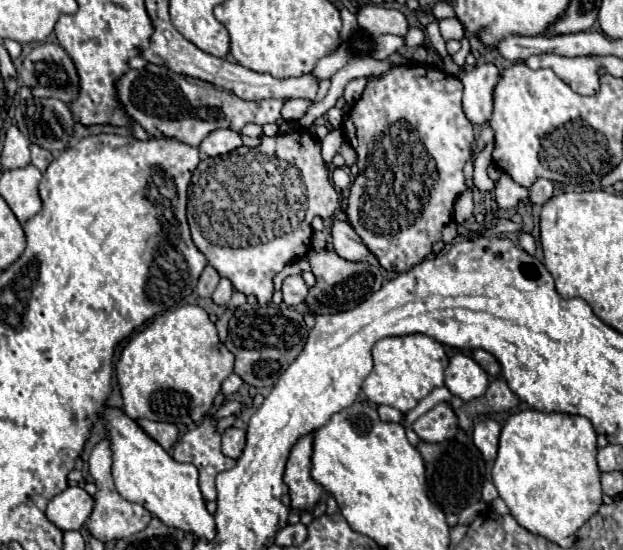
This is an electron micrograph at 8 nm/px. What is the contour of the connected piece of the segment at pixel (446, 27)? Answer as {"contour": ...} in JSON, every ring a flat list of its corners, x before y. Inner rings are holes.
{"contour":[[452,17,452,19,442,19,440,21,440,31,442,31,442,37,448,41,448,39,464,39,464,37,470,37,470,33,464,29,464,25]]}

